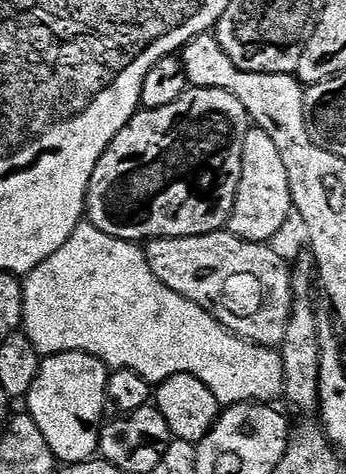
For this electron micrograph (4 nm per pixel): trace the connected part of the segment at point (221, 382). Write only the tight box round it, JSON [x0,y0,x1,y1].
[22,223,284,407]

